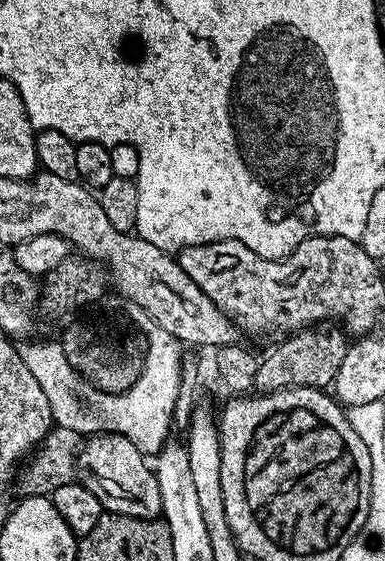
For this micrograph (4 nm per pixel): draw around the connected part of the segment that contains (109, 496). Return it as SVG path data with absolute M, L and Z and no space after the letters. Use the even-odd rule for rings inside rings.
M94 434L89 436L82 444L82 451L78 454L77 478L100 501L100 505L115 515L127 515L133 519L158 519L162 514L162 502L160 501L160 485L155 468L148 464L147 456L142 455L140 449L132 445L128 437L118 434Z

